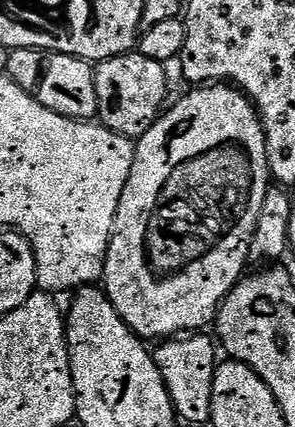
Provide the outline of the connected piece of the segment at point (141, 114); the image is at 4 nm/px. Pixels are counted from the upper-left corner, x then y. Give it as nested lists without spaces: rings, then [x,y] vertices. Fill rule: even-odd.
[[[140,52],[121,54],[109,58],[107,62],[97,63],[94,66],[94,79],[98,96],[97,117],[101,125],[115,130],[117,134],[124,134],[131,140],[141,138],[143,132],[158,121],[167,105],[166,70],[163,63]]]

